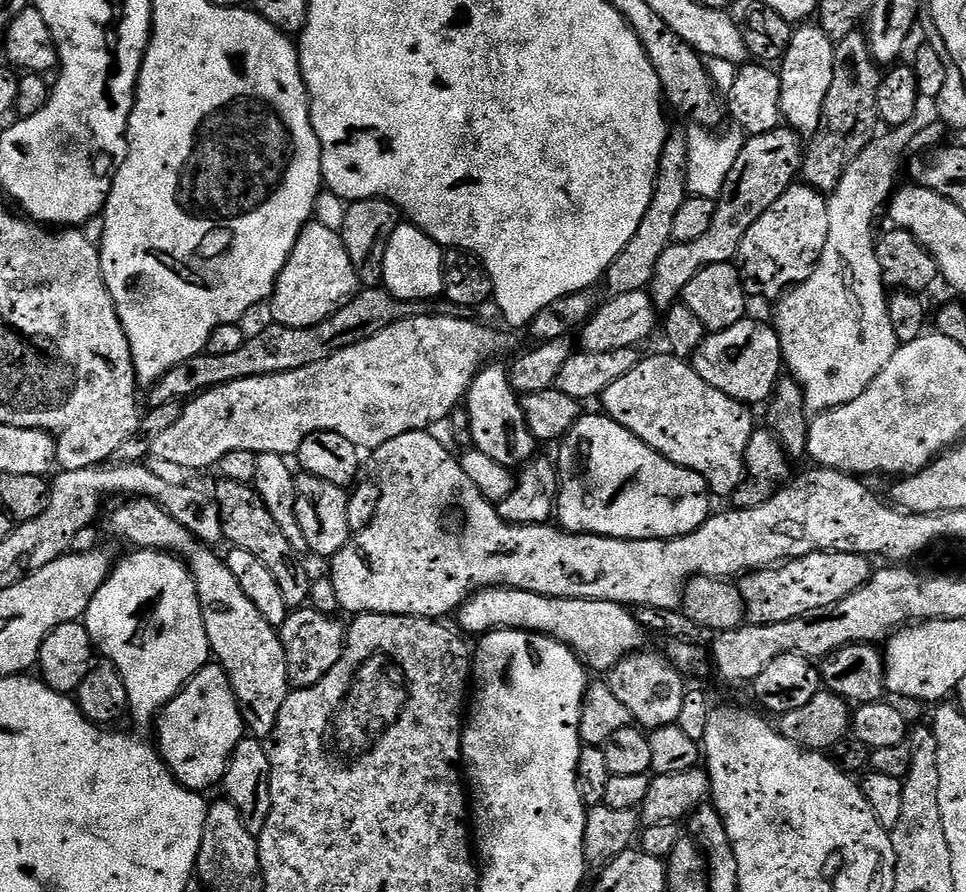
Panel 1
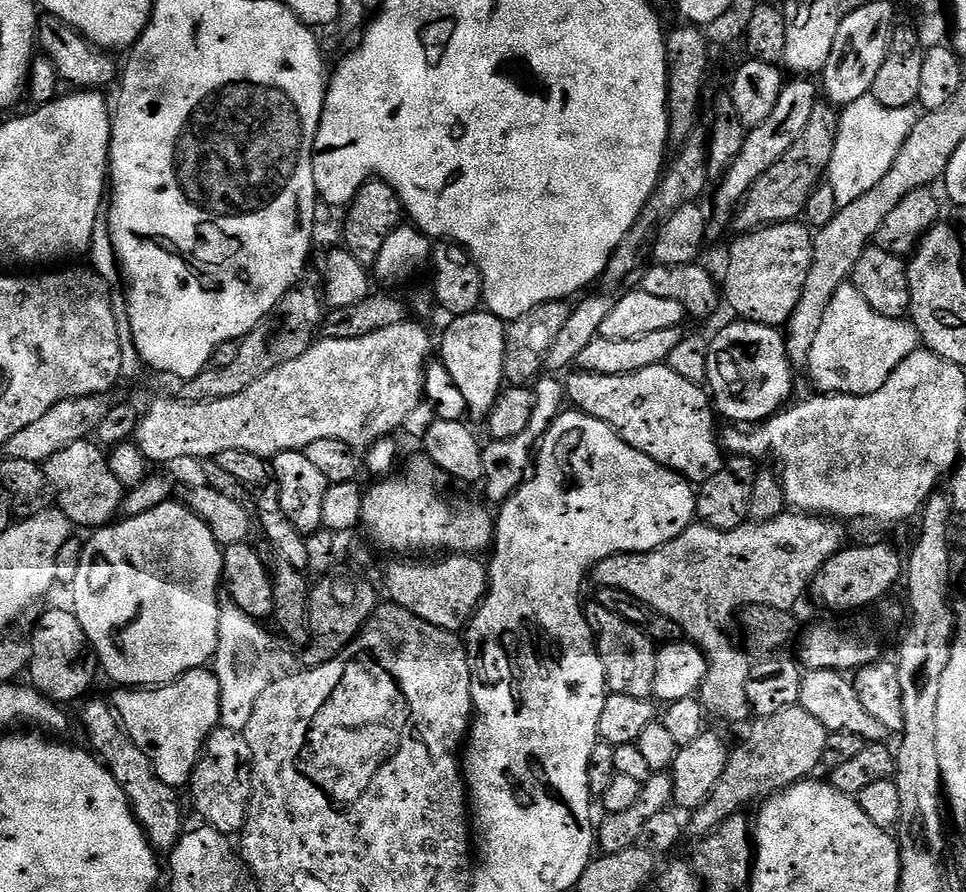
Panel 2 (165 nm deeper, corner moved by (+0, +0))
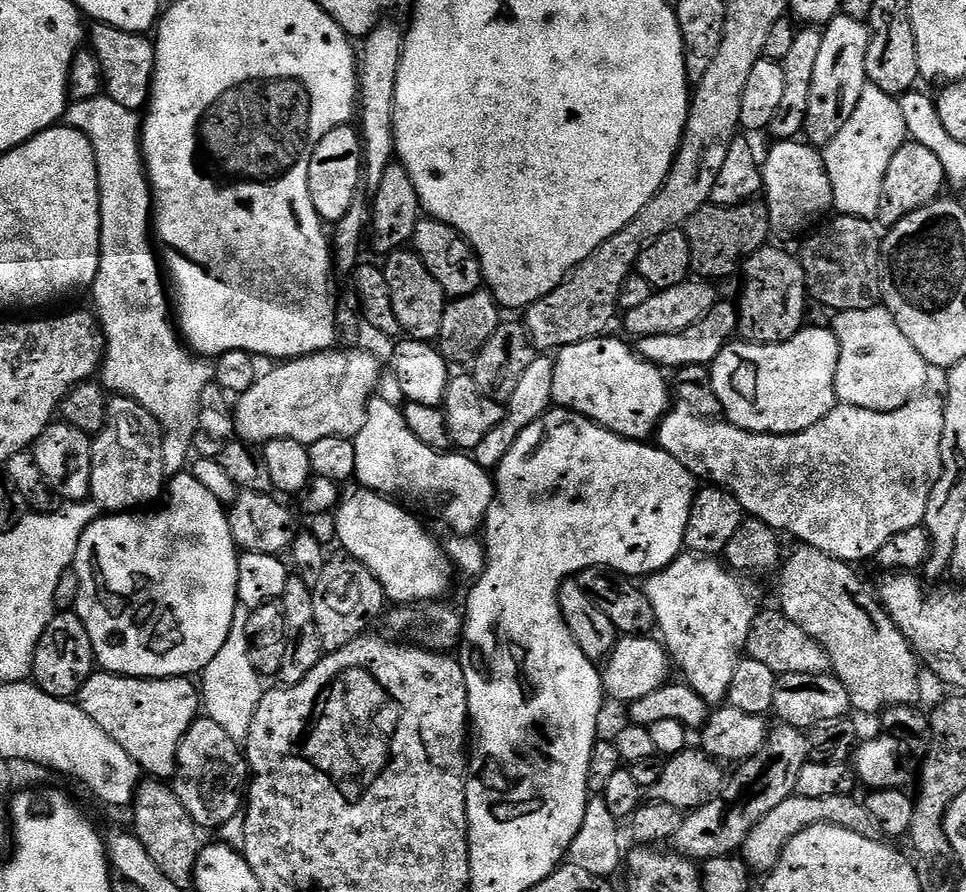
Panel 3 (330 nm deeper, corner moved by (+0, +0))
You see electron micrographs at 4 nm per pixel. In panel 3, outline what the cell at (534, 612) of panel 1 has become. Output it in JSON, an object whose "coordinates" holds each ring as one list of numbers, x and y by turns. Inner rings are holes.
{"coordinates":[[357,490,358,492,352,492,341,499,336,511,337,522,337,534,336,539,339,546,344,548,343,551,347,555,353,556,358,562,362,562,362,566,366,566,366,570,370,570,370,574,374,574,374,578,378,578,378,582,382,586,384,591,385,601,391,602,393,605,399,606,402,604,417,604,418,602,426,602,427,600,444,600,447,597,447,592,452,588,452,576,454,577,454,569,452,567,452,561,448,559,448,553,443,543,439,544,426,529,420,525,420,520,416,516,411,516,406,509,403,508,403,503,397,502,395,499,389,498,383,495,377,495,375,492,367,490]]}

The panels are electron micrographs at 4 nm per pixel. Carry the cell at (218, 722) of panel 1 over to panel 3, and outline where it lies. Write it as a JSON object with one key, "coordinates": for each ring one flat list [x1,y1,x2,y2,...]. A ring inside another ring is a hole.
{"coordinates":[[100,670,84,683,78,703,80,709,90,714,90,718,94,718,94,722,98,722,98,726,134,758,141,773,168,782,176,775,178,746,202,708,201,693,192,683,183,676,142,680]]}

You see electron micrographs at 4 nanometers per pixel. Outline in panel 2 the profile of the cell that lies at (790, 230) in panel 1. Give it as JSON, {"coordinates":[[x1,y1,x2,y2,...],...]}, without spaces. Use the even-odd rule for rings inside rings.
{"coordinates":[[781,222,769,228,737,235,728,252,728,269,722,276,722,296,741,321,764,324,779,329,787,325,798,298,802,298,802,286,806,286,806,274,812,261,813,233,807,232,800,222]]}

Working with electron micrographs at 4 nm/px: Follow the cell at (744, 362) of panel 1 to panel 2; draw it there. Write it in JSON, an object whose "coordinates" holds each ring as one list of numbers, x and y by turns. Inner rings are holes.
{"coordinates":[[735,323,726,325,717,336,711,337,706,384,723,419,725,416,732,420,728,422,740,426,756,426,789,403,794,369,786,354,784,337,777,329,764,324]]}

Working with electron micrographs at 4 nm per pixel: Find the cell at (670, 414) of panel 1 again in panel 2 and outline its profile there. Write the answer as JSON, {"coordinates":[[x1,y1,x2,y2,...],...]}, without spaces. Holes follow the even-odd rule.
{"coordinates":[[667,363,625,376,579,370,572,374,566,380,567,403,577,412,609,424,634,450,646,454,646,458,654,458,654,462,674,470,693,486,702,485,714,478,714,474,725,471,722,440,718,432,716,436,718,416,709,393,701,385,682,378,682,374,674,374]]}

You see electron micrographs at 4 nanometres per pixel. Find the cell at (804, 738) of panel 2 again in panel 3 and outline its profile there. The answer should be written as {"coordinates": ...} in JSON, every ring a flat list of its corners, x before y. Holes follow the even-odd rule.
{"coordinates":[[776,726,764,739,762,750,739,765,736,773,729,775,724,787,706,804,691,809,685,815,678,834,670,844,681,856,703,862,739,853,754,826,796,791,798,774,810,759,807,735,801,729]]}

